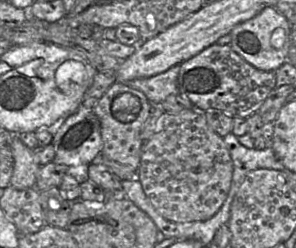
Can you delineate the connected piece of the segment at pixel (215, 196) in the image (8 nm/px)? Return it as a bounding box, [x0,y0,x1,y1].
[137,108,233,222]

